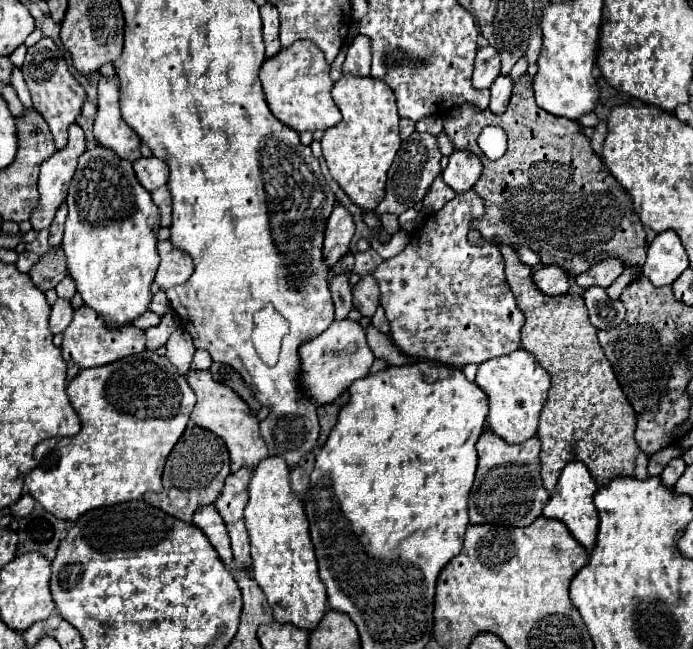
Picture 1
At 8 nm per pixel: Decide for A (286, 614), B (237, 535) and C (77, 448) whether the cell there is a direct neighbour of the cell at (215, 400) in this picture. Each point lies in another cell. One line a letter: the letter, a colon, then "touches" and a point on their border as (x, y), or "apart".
A: touches (259, 462)
B: touches (242, 468)
C: touches (194, 395)

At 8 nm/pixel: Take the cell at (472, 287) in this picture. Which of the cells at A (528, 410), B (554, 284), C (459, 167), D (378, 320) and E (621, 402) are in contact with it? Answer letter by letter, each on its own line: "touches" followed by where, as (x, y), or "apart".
A: touches (499, 356)
B: apart
C: touches (464, 191)
D: touches (386, 318)
E: touches (512, 294)

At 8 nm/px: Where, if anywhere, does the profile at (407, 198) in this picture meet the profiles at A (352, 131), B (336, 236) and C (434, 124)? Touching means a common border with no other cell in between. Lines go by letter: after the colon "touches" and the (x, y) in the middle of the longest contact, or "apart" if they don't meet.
A: touches (387, 175)
B: apart
C: touches (425, 133)

